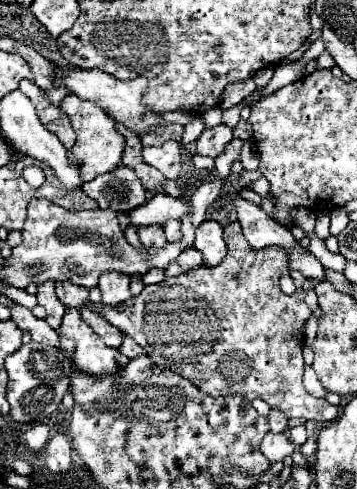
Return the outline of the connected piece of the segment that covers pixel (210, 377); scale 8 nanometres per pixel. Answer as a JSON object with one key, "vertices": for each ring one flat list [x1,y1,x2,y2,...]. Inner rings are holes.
{"vertices":[[239,223,225,227,227,255,217,267,195,267,181,277,165,279,157,285,147,285,137,297,109,307,105,303,87,301,85,307,97,311,121,333,133,337,163,369,169,369,211,397,241,395,245,401,263,399,269,407,283,411,287,417,303,417,315,421,333,421,337,407,327,399,311,397,303,387,303,327,311,315,303,289,285,295,279,279,289,275,289,259,281,247,253,251,241,233]]}

